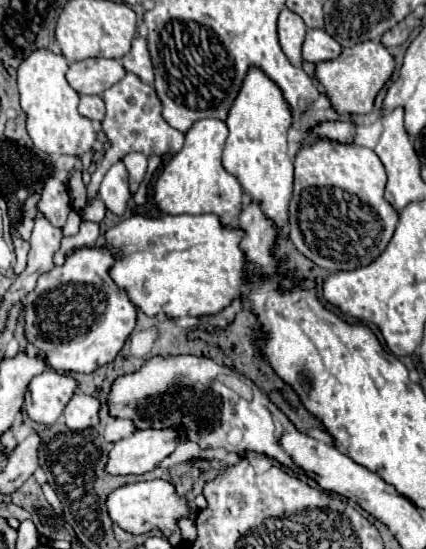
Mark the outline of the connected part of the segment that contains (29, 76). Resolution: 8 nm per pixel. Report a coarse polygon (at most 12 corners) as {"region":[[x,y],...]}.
{"region":[[61,54],[19,66],[19,102],[39,150],[81,158],[93,122],[77,112]]}

